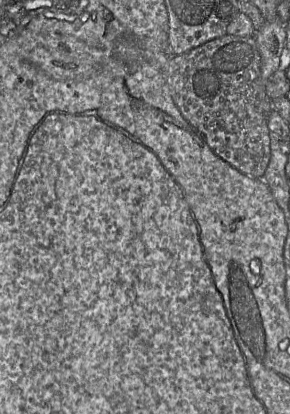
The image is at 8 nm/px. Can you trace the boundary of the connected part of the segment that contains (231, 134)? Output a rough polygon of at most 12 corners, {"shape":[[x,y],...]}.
{"shape":[[255,37],[173,55],[182,116],[241,173],[263,179]]}

